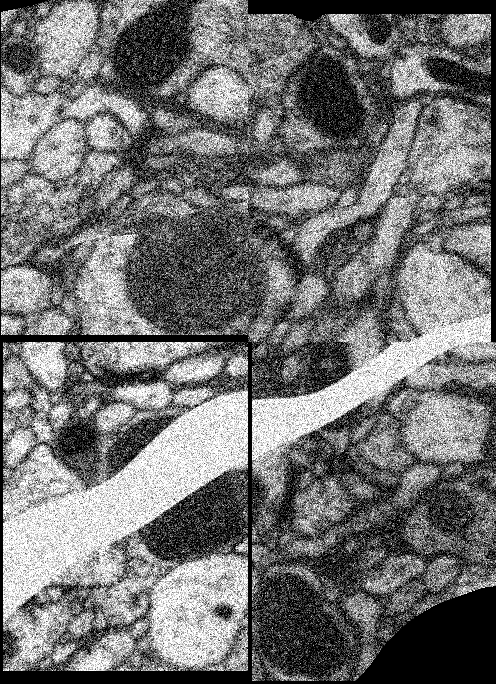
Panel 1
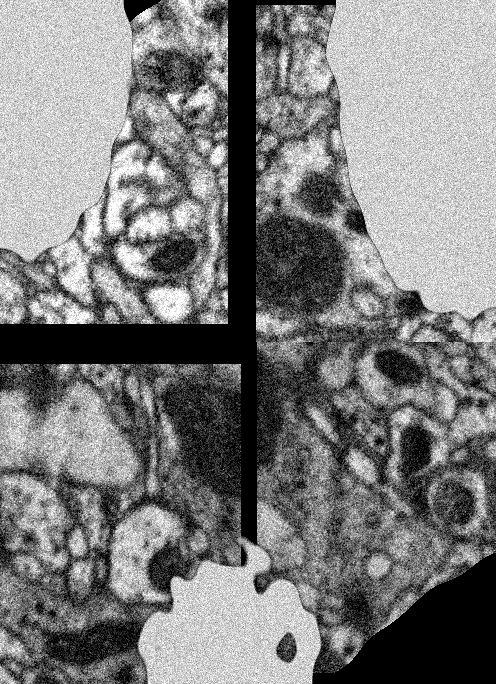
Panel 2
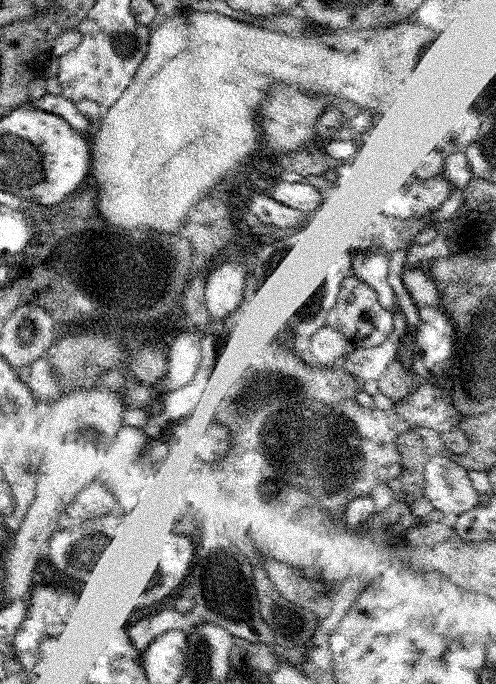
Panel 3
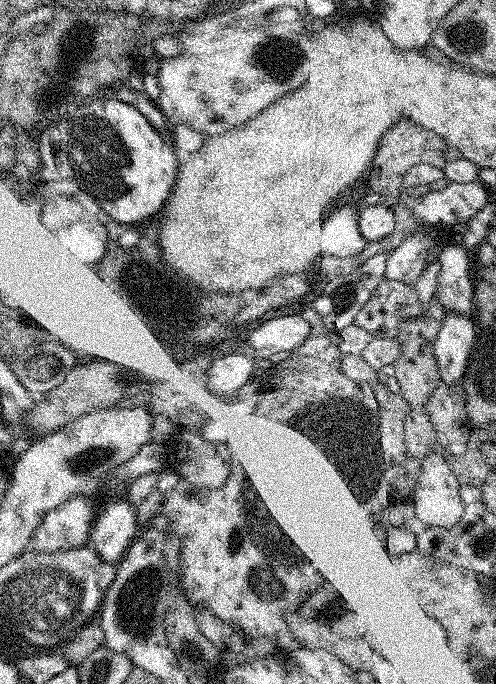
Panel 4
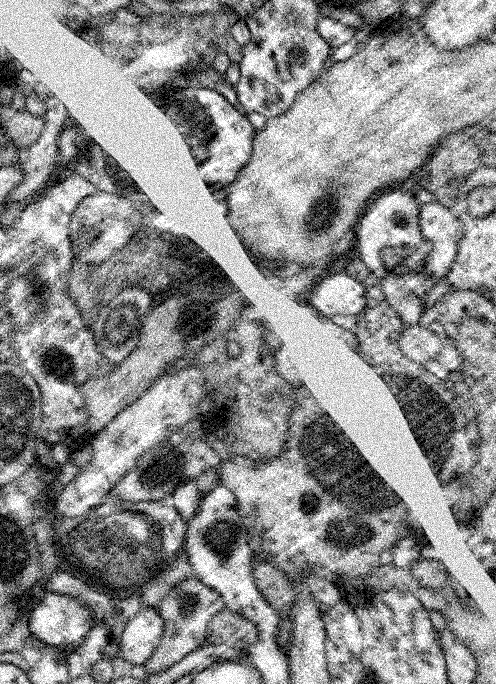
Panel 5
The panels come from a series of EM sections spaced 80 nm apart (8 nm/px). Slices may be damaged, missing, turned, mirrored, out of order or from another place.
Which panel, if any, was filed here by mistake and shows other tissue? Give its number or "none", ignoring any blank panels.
1

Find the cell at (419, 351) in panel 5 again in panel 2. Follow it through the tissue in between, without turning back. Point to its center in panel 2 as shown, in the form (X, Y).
(187, 215)

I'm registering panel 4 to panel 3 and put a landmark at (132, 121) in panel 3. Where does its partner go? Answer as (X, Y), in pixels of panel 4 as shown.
(248, 160)

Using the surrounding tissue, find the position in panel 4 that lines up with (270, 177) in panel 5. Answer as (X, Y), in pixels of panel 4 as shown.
(207, 210)

